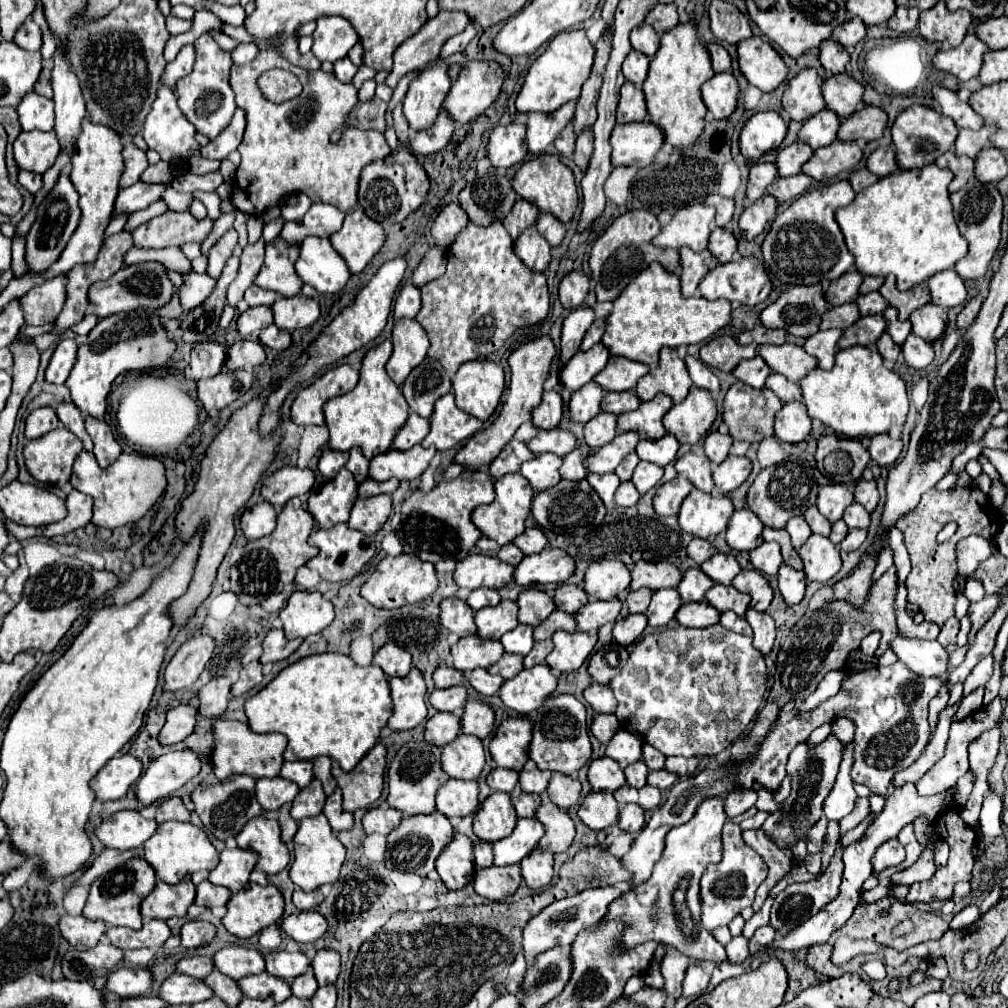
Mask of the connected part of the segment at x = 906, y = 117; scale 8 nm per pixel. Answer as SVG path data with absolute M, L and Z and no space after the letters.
M926 105L908 107L896 117L894 127L892 127L892 139L896 145L896 159L898 159L900 169L920 169L924 165L934 163L936 157L940 157L942 153L954 147L956 137L958 137L956 123L950 117Z

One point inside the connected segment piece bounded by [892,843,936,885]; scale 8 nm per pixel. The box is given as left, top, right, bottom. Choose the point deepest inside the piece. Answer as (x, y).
(923, 869)

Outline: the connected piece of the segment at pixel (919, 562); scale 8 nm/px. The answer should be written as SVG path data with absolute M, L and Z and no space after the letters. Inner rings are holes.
M936 487L926 491L914 511L908 511L896 521L896 527L904 533L904 543L912 559L912 571L906 579L908 589L908 603L920 605L920 613L926 621L932 621L936 625L942 625L946 619L954 615L954 603L956 603L956 589L954 579L958 575L956 567L956 543L962 537L968 535L980 535L980 537L994 537L1000 527L1000 517L996 519L996 511L992 505L988 505L986 495L976 487L954 487L948 491L938 491ZM946 523L958 523L956 535L946 541L938 543L936 535L938 529L942 529Z

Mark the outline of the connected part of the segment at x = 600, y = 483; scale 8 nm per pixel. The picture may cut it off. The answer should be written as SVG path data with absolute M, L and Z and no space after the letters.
M590 473L588 475L588 483L600 495L600 499L604 501L604 505L610 507L612 501L614 501L614 493L616 493L616 489L620 485L616 473L606 473L606 475L594 475L594 473Z

